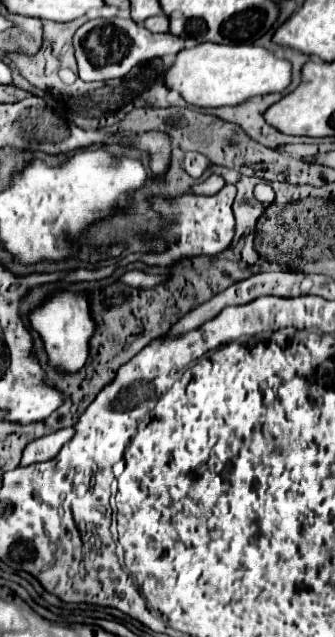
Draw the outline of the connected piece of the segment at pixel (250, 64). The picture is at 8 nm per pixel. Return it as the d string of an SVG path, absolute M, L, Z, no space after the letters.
M202 43L192 49L182 49L176 55L176 61L170 65L170 71L166 71L164 79L166 87L178 91L182 99L190 105L198 107L228 107L228 105L240 105L248 101L254 95L266 95L266 93L278 93L284 91L290 83L290 63L286 59L276 59L270 51L256 45L216 45L216 43Z

